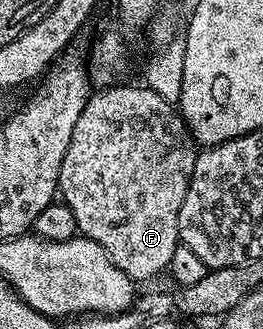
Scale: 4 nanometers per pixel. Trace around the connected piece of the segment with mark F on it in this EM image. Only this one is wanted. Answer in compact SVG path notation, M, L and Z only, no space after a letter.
M109 85L98 93L90 94L83 113L79 113L79 121L75 121L75 129L71 133L71 145L67 145L67 157L63 157L63 165L59 169L59 181L57 189L60 198L65 202L77 221L77 230L82 236L99 245L110 255L110 260L127 273L127 277L134 281L141 279L153 279L157 274L164 272L171 261L171 253L179 245L179 209L183 209L183 197L187 197L189 182L195 169L195 161L199 154L198 144L189 134L189 126L181 117L181 112L172 103L168 103L159 93L155 93L150 87L138 85L138 87L121 87L125 85Z

